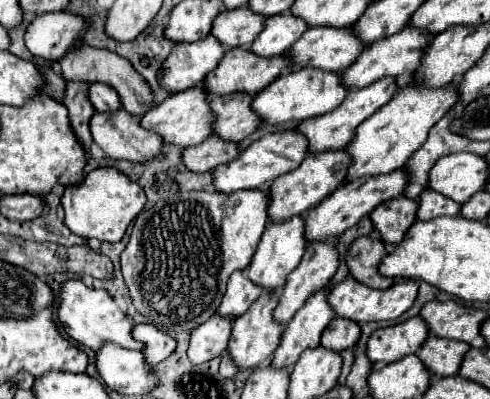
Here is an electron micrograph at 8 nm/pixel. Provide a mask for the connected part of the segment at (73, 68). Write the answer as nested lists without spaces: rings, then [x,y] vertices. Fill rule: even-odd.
[[[75,45],[73,49],[69,49],[65,53],[65,57],[59,59],[59,65],[61,65],[61,73],[67,81],[85,81],[85,83],[101,81],[101,83],[111,85],[119,93],[121,103],[125,103],[125,109],[131,115],[143,115],[147,109],[151,109],[151,89],[149,89],[149,85],[133,69],[133,65],[117,53],[111,53],[107,49],[89,47],[89,45]]]

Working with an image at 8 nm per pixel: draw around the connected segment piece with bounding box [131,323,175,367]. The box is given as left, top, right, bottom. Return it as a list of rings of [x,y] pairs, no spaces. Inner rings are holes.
[[[145,323],[135,325],[131,333],[133,333],[135,341],[143,343],[141,353],[143,353],[145,363],[151,367],[161,363],[163,359],[167,359],[175,349],[175,339],[171,339],[167,333],[161,333],[153,325],[145,325]]]

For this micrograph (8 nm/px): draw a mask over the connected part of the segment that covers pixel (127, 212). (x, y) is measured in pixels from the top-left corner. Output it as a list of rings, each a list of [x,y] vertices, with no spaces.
[[[93,169],[79,185],[65,187],[61,195],[61,207],[65,213],[63,223],[83,239],[117,243],[125,235],[129,223],[143,209],[145,201],[145,193],[139,185],[123,173],[117,173],[117,169]]]

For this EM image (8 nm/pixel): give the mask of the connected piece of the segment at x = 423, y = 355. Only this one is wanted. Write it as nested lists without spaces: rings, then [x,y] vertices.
[[[427,337],[427,341],[417,351],[417,357],[437,377],[457,375],[457,369],[463,361],[463,355],[469,351],[469,345],[463,341],[445,341],[441,337]]]

